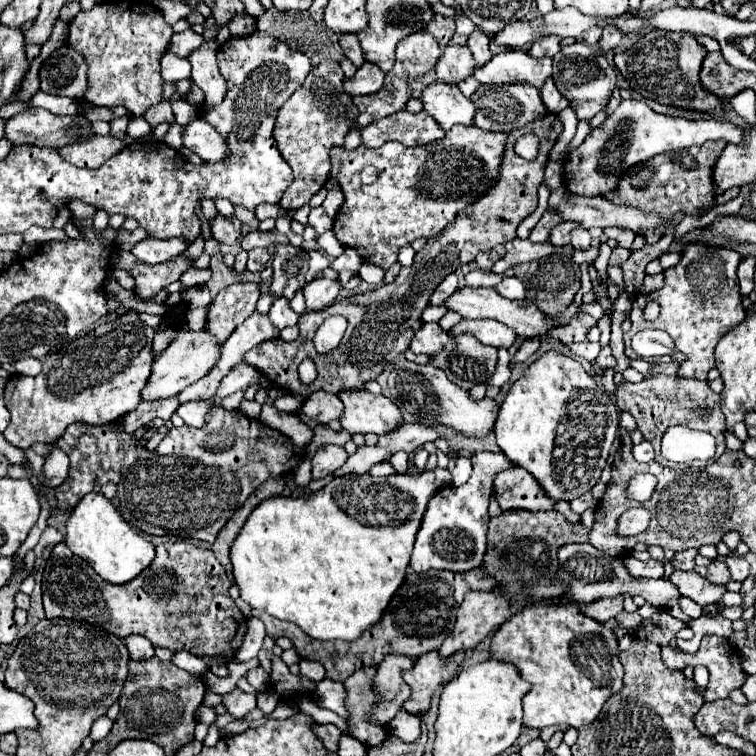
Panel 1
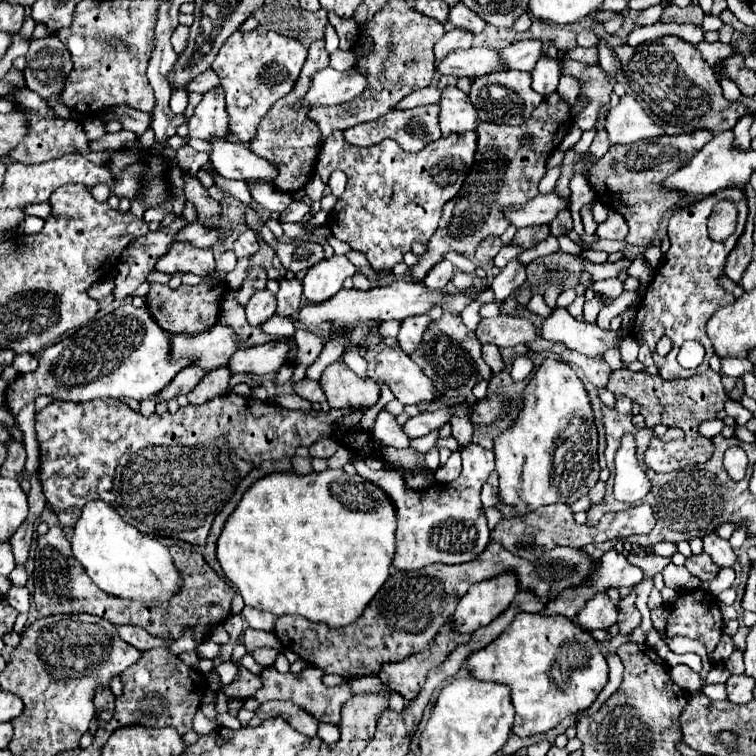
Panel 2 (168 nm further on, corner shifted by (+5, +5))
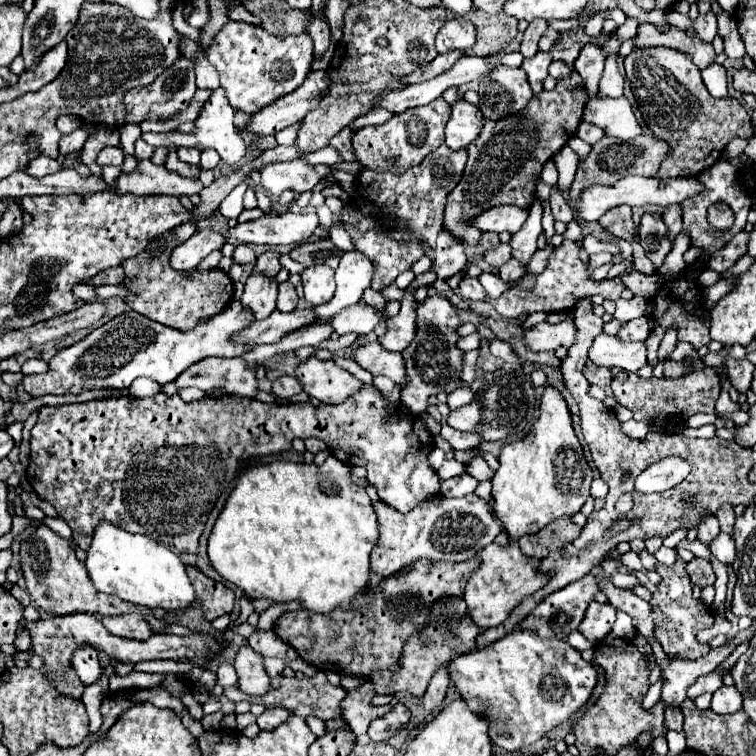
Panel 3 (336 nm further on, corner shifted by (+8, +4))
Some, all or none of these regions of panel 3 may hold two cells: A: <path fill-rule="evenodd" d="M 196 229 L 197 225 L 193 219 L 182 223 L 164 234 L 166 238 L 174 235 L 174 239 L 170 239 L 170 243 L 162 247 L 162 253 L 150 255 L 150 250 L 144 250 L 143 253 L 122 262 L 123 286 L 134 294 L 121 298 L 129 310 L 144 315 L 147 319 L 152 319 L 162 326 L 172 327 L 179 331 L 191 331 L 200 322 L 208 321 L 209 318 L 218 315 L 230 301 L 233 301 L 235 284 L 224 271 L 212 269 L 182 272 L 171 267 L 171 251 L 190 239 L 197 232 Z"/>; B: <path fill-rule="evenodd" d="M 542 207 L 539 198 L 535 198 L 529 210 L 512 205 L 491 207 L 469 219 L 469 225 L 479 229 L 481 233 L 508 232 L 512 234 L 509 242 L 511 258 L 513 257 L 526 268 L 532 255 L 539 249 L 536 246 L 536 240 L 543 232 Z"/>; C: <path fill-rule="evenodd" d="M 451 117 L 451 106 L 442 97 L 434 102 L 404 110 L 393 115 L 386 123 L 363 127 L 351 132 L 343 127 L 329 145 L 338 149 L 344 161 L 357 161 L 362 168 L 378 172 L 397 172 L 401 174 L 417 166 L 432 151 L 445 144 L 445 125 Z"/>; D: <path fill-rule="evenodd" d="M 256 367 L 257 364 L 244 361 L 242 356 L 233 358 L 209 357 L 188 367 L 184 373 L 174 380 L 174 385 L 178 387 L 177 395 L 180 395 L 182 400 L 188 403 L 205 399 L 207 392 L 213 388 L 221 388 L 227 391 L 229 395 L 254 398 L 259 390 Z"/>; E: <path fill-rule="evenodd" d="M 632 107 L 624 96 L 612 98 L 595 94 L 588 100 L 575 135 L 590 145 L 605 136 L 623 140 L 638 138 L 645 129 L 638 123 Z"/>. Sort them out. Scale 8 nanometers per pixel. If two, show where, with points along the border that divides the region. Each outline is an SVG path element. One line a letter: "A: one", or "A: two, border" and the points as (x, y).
A: one
B: two, border (529, 210), (525, 221), (512, 234)
C: two, border (352, 133), (350, 143), (356, 160)
D: two, border (178, 388), (197, 387), (206, 392)
E: two, border (581, 122), (595, 124), (605, 135)

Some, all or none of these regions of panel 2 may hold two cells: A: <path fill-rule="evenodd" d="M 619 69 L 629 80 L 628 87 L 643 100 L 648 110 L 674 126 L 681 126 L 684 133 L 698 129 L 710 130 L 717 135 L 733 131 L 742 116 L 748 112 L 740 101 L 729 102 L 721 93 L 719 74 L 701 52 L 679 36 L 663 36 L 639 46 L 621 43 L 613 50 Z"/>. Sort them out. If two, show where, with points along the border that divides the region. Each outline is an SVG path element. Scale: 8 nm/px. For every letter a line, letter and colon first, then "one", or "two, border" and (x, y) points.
A: one

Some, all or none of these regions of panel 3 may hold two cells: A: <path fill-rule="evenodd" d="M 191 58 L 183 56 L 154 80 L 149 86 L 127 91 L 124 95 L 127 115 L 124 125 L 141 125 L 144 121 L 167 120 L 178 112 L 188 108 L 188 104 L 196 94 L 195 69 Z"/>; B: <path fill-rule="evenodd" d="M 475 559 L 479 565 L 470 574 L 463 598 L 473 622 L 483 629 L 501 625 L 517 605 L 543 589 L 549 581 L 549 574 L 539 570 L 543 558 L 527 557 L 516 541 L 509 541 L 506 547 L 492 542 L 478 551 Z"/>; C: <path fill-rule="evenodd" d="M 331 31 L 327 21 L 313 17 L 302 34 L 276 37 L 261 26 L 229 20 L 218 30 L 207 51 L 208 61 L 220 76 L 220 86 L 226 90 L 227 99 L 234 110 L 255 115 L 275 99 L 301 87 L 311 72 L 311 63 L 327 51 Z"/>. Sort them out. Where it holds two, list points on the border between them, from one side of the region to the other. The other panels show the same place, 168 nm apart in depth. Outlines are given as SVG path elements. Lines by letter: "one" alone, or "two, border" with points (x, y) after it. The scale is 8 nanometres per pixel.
A: one
B: one
C: two, border (307, 29), (309, 37), (313, 41), (313, 55), (315, 57)

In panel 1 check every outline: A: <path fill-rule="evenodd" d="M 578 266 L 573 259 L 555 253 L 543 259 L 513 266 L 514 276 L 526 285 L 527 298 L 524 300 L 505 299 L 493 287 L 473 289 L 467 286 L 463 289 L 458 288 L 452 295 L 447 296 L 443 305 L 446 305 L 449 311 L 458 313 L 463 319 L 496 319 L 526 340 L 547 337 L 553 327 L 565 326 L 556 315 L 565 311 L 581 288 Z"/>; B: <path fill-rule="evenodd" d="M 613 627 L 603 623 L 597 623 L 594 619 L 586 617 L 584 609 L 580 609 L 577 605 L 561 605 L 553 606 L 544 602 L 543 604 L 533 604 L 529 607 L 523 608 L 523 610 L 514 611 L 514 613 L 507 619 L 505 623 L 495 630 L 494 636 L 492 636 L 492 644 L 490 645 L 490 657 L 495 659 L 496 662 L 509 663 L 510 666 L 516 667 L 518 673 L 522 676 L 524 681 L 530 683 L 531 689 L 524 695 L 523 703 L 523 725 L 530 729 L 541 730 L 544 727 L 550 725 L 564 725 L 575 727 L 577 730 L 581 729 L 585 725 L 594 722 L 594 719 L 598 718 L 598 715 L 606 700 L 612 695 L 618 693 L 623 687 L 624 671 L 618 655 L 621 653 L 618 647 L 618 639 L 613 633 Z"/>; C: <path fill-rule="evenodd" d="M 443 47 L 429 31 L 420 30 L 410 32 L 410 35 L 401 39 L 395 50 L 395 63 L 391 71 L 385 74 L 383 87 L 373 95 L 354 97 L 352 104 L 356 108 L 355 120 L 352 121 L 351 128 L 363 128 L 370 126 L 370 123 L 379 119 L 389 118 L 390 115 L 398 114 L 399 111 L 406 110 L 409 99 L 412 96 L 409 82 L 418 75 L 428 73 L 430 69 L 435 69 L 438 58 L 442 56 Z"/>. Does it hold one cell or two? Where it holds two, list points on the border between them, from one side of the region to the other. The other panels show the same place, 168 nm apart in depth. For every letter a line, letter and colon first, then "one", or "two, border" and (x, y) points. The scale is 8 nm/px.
A: two, border (527, 298), (546, 314), (555, 316)
B: one
C: one

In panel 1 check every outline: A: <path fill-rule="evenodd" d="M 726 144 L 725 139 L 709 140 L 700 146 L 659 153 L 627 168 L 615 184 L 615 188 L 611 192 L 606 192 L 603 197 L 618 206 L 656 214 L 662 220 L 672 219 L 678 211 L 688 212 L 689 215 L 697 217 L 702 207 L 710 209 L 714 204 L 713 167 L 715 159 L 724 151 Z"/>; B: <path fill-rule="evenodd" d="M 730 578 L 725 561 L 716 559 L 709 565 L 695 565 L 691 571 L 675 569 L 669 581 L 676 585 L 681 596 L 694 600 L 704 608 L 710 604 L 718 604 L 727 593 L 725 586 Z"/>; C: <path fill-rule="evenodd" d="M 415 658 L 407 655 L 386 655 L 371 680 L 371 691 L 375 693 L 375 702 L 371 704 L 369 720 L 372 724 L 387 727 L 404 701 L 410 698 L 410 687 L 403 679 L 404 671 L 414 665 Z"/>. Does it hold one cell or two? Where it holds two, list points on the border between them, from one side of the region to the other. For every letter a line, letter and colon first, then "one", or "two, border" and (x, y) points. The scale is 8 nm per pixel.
A: one
B: two, border (692, 570), (695, 570), (711, 582), (724, 586)
C: one

